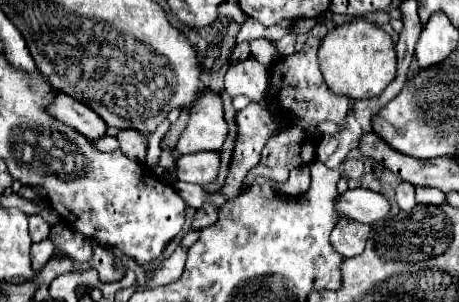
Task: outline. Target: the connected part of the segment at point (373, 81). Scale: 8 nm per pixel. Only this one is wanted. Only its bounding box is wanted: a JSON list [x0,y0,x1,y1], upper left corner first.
[318,20,396,100]

